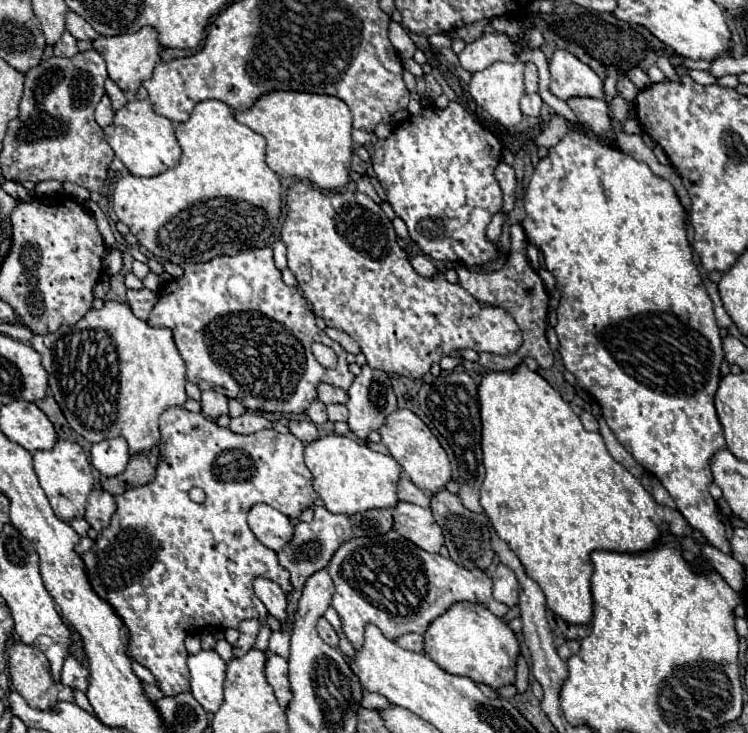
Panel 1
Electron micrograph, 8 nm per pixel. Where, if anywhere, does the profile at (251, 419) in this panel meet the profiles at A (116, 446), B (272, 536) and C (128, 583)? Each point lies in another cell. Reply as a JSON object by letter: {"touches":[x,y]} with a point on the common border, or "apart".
{"A":"apart","B":"apart","C":{"touches":[249,433]}}

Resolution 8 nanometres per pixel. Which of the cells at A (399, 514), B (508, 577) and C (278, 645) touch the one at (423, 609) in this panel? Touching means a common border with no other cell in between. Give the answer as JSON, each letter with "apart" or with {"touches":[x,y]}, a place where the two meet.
{"A":{"touches":[413,543]},"B":{"touches":[492,593]},"C":{"touches":[336,550]}}

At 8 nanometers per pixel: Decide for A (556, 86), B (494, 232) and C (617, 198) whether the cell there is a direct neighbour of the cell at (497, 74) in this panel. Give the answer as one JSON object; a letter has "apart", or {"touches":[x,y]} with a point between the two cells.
{"A":"apart","B":"apart","C":"apart"}

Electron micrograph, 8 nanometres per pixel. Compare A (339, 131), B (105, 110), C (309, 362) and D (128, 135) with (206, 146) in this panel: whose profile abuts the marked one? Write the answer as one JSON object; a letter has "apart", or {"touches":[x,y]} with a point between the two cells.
{"A":{"touches":[265,143]},"B":"apart","C":{"touches":[222,254]},"D":{"touches":[167,169]}}

